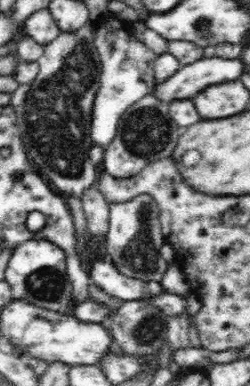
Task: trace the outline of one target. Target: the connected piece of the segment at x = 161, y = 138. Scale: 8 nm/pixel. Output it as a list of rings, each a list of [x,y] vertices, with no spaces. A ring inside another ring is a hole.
[[[150,94],[145,95],[131,107],[127,107],[127,111],[121,115],[119,129],[113,141],[105,147],[100,169],[115,178],[134,177],[134,174],[139,173],[149,162],[170,157],[182,131],[173,122],[167,102],[155,100]]]

